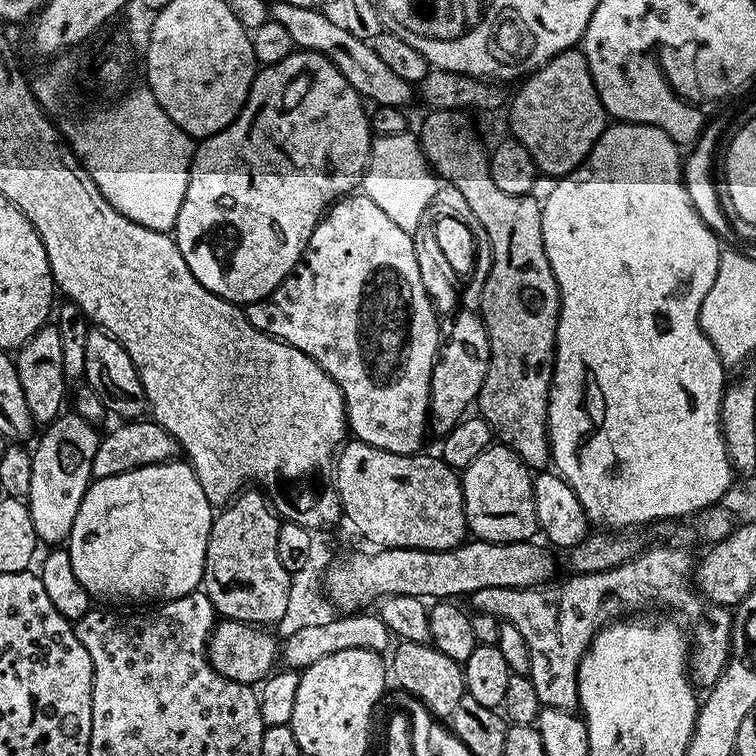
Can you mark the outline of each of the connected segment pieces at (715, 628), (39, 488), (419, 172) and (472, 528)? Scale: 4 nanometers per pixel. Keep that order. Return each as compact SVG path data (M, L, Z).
M660 544L636 557L627 560L617 568L607 568L604 572L594 574L569 575L569 580L561 584L553 583L551 586L537 586L534 588L491 588L478 590L472 593L470 603L476 612L485 612L486 615L495 616L500 622L512 624L522 638L526 638L526 646L530 646L530 658L534 665L534 690L538 690L538 698L545 708L573 711L579 705L578 698L578 666L582 658L592 645L592 639L609 622L621 618L631 617L639 613L647 604L685 604L692 608L692 620L696 623L696 633L690 636L690 680L697 689L707 690L718 682L722 670L728 665L728 655L732 653L732 618L734 615L731 607L722 604L709 603L708 609L705 601L698 598L690 585L694 580L694 558L684 548L675 548L672 544Z
M61 414L43 429L44 432L35 441L36 448L31 449L32 469L30 470L30 490L26 503L30 510L30 522L34 522L34 534L41 545L60 546L65 543L74 526L74 518L78 518L78 510L82 506L82 498L88 492L88 485L92 483L92 459L102 439L97 429L75 414Z
M403 132L373 139L372 157L368 160L368 170L362 181L362 192L396 225L402 226L402 230L415 233L424 220L426 206L430 206L430 198L434 198L437 187L437 177L433 169L429 168L428 159L420 149L420 141L415 135Z
M499 442L491 448L482 450L468 468L463 469L464 513L468 531L477 540L509 544L519 540L531 541L537 535L536 511L534 510L534 476L527 464L524 464L510 450Z

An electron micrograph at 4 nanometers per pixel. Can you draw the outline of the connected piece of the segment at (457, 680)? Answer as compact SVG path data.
M400 640L390 652L390 676L391 679L392 676L396 679L396 684L402 691L409 692L416 700L421 700L436 718L452 717L454 706L458 706L458 702L462 702L466 694L461 661L446 658L446 654L442 654L442 650L438 650L430 642L423 644Z

